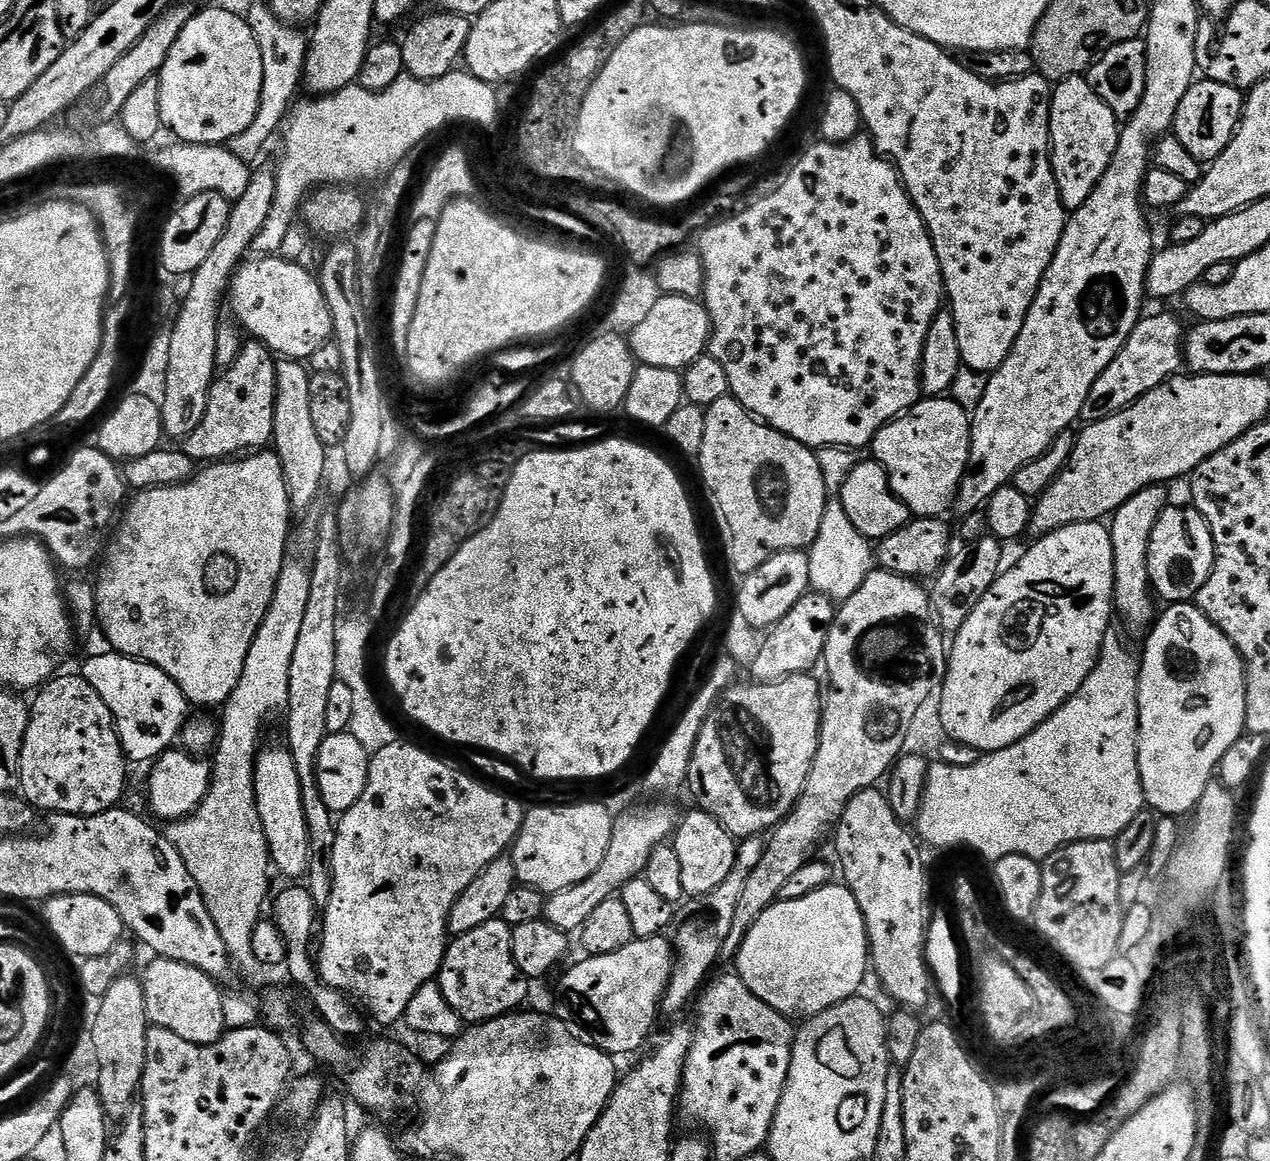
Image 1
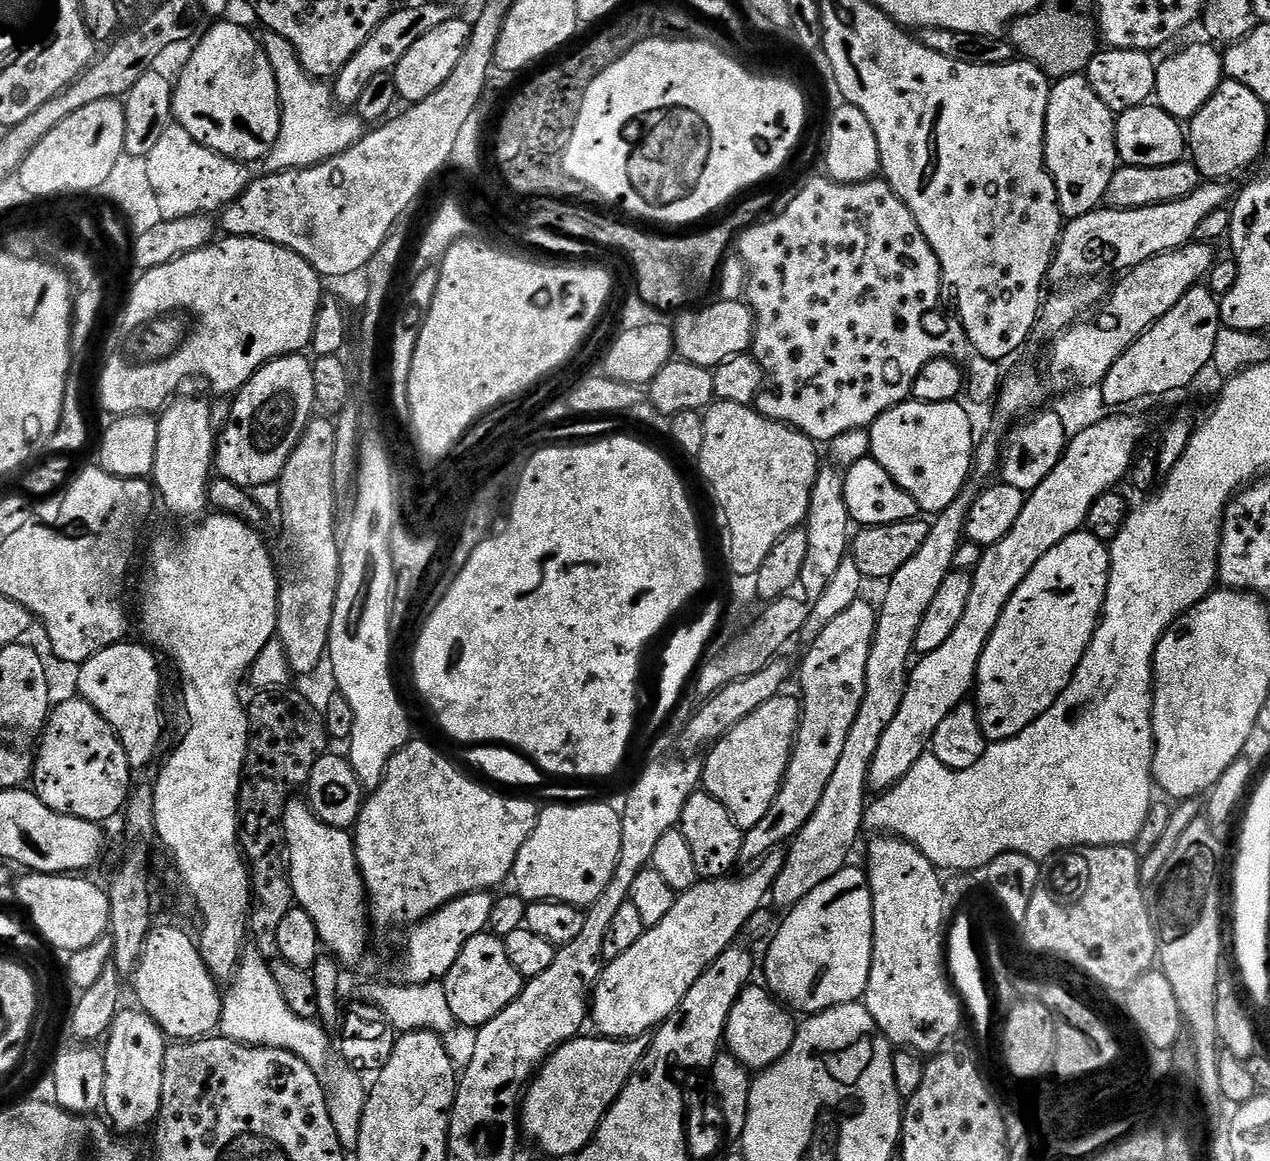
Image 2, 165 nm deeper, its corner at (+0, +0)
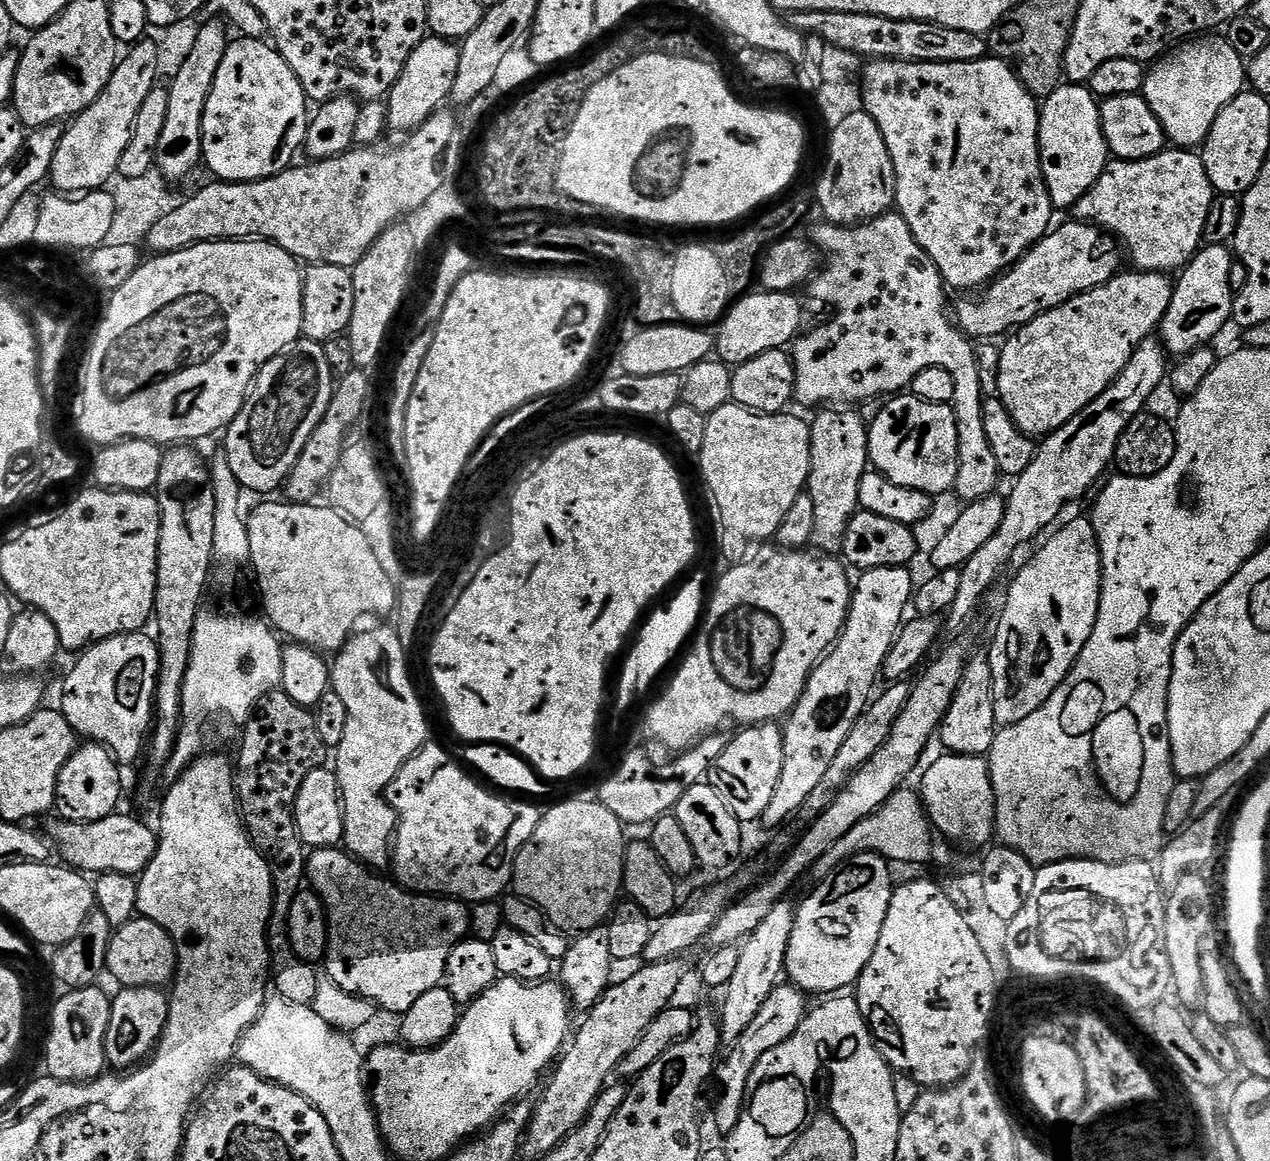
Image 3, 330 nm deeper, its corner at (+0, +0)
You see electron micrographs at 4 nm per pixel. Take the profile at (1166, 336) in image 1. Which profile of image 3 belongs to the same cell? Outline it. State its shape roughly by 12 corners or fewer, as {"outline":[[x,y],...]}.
{"outline":[[1204,244],[1158,329],[1173,357],[1230,324],[1231,247]]}

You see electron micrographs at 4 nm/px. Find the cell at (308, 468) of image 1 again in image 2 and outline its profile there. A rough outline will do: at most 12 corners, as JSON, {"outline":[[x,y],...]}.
{"outline":[[313,415],[278,481],[292,565],[276,636],[325,663],[338,598],[335,423]]}

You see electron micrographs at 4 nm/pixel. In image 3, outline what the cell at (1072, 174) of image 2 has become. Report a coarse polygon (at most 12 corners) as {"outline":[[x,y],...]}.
{"outline":[[1061,83],[1040,108],[1053,209],[1075,209],[1108,165],[1091,88]]}

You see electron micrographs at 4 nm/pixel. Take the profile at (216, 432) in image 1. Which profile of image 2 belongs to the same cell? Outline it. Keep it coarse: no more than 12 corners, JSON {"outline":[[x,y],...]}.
{"outline":[[269,360],[219,433],[215,471],[279,481],[318,408],[312,360]]}

